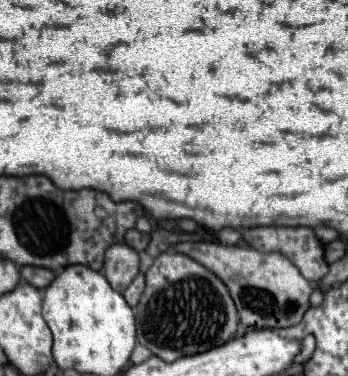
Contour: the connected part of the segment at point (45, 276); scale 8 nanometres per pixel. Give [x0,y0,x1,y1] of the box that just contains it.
[20,267,56,289]

